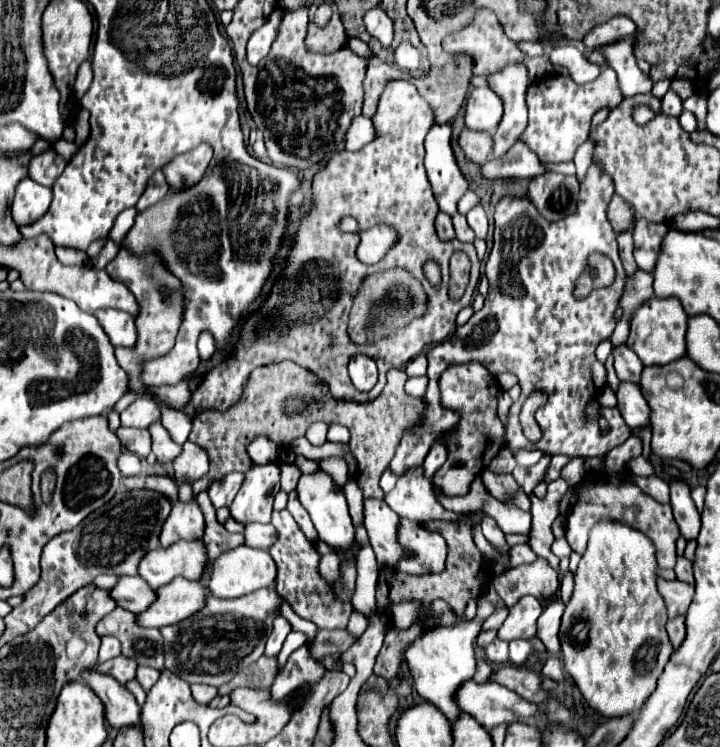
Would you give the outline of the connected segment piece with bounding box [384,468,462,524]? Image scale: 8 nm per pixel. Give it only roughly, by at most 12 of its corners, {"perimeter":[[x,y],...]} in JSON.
{"perimeter":[[422,468],[398,478],[386,504],[412,522],[460,520],[432,494]]}

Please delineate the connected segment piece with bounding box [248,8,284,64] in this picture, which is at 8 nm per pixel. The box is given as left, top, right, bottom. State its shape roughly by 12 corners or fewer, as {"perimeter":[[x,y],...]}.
{"perimeter":[[282,8],[248,40],[248,62],[258,64],[268,56],[280,30]]}

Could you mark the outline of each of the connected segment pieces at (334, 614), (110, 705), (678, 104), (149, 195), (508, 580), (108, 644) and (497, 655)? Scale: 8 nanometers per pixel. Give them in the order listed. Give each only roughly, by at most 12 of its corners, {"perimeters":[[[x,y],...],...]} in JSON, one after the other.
{"perimeters":[[[288,510],[274,512],[276,590],[318,628],[346,628],[320,554]],[[82,674],[112,730],[142,726],[138,702],[112,676]],[[668,90],[661,99],[665,115],[679,117],[683,111],[682,100]],[[158,170],[148,180],[136,208],[154,206],[166,196],[168,184]],[[538,558],[496,576],[492,586],[512,608],[526,594],[558,590],[558,572]],[[112,636],[102,638],[100,662],[120,654],[120,642]],[[496,638],[486,648],[494,664],[508,662],[508,642]]]}

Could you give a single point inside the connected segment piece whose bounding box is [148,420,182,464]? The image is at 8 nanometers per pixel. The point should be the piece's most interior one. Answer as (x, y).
(165, 448)

